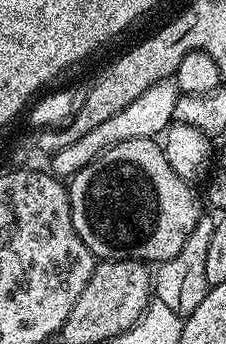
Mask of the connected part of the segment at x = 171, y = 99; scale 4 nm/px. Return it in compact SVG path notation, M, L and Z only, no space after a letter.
M162 80L149 90L141 94L129 106L117 110L113 118L108 118L106 122L101 122L101 126L93 126L89 134L81 134L77 142L65 146L65 150L57 150L51 157L50 171L60 178L70 178L77 175L89 162L93 162L105 150L117 146L121 142L129 142L137 138L155 138L160 134L166 133L175 120L175 103L179 101L180 91L175 87L171 80Z

